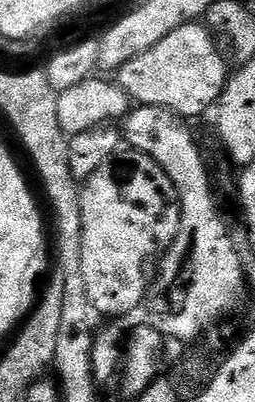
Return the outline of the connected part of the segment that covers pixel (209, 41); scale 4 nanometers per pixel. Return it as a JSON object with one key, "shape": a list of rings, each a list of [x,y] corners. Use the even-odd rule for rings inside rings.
{"shape":[[[200,21],[188,22],[175,28],[171,36],[159,40],[155,48],[147,48],[135,60],[123,64],[116,71],[115,82],[134,103],[142,106],[164,106],[182,119],[197,118],[220,103],[221,93],[231,77],[225,67],[226,55],[217,47],[218,39],[212,30]]]}

